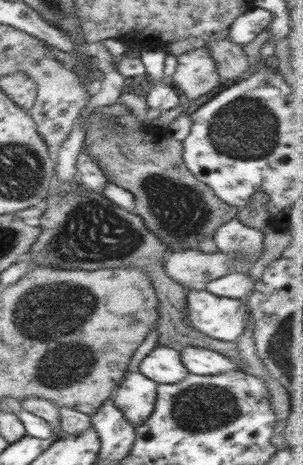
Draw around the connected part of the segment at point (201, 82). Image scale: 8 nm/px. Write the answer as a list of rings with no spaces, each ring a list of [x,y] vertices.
[[[206,47],[182,52],[178,56],[176,70],[168,80],[183,90],[190,100],[209,93],[223,81],[217,71],[216,61]]]

